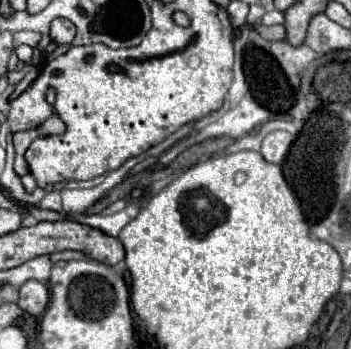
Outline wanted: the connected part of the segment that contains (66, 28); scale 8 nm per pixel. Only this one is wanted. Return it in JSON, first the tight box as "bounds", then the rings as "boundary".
{"bounds":[51,19,75,45],"boundary":[[[55,19],[51,23],[51,39],[59,45],[71,43],[75,37],[75,25],[69,19]]]}

